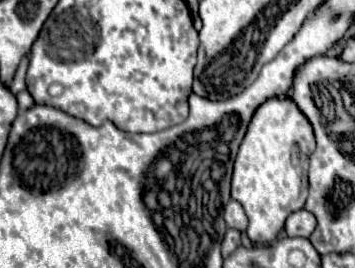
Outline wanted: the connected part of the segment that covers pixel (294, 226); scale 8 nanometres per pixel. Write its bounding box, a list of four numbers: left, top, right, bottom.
[285,209,317,237]

